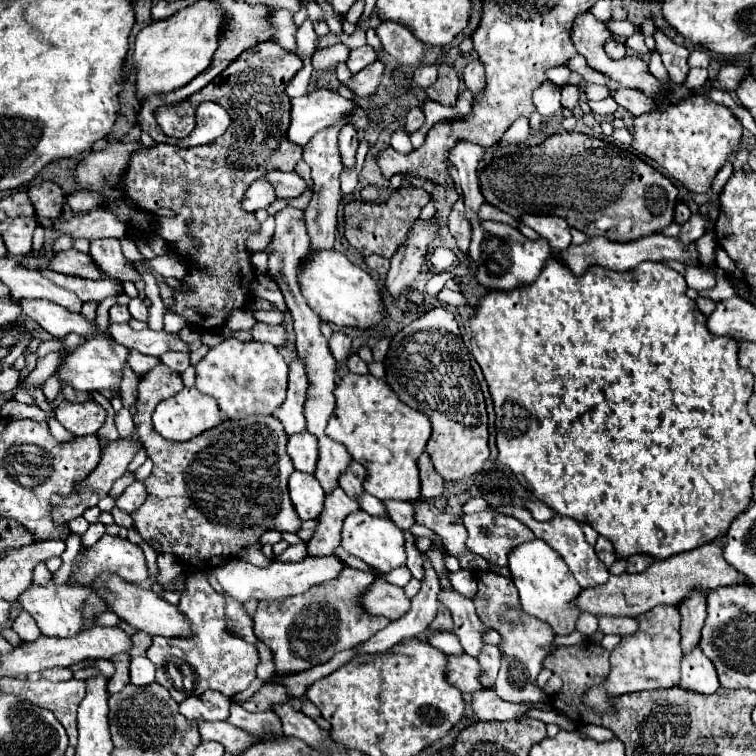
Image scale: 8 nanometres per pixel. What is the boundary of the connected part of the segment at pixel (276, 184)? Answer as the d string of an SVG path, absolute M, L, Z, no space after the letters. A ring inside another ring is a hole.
M267 172L263 178L275 188L277 198L297 198L307 190L307 182L297 174L297 172Z

